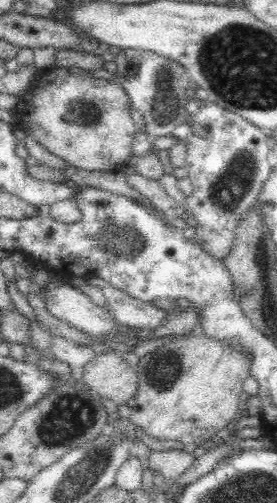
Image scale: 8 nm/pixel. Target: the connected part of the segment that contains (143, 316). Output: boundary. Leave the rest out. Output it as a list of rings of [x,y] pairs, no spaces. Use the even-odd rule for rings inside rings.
[[[92,276],[86,279],[92,286],[101,288],[106,298],[105,310],[115,322],[133,329],[157,329],[165,323],[167,312],[141,299],[108,285],[103,279]]]

